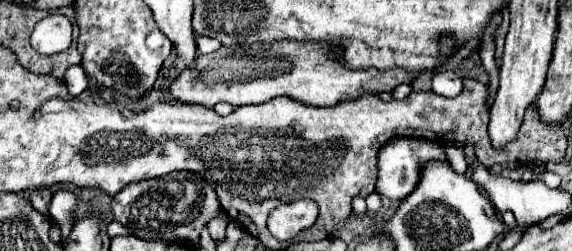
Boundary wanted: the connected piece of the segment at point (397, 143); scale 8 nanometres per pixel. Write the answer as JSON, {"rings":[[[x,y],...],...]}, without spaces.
{"rings":[[[394,138],[394,140],[390,140],[378,152],[376,184],[374,184],[376,192],[380,196],[386,196],[388,200],[402,200],[416,186],[416,180],[418,180],[418,174],[420,174],[418,164],[422,160],[432,160],[432,158],[446,160],[444,146],[438,146],[438,144],[434,144],[430,140],[424,140],[424,138]]]}

